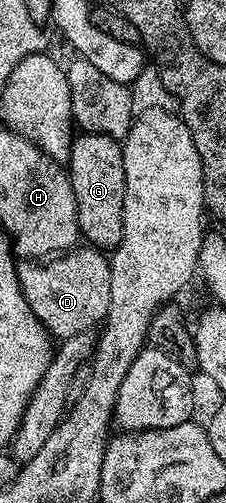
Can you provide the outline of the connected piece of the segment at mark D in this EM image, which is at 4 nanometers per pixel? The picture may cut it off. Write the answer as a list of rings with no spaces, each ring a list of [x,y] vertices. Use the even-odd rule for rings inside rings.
[[[82,244],[49,260],[19,261],[17,267],[20,292],[28,302],[28,308],[32,310],[36,320],[40,320],[42,327],[49,330],[55,339],[76,336],[76,332],[94,330],[99,324],[105,323],[108,304],[112,300],[112,276],[110,259],[103,251],[89,244]]]

